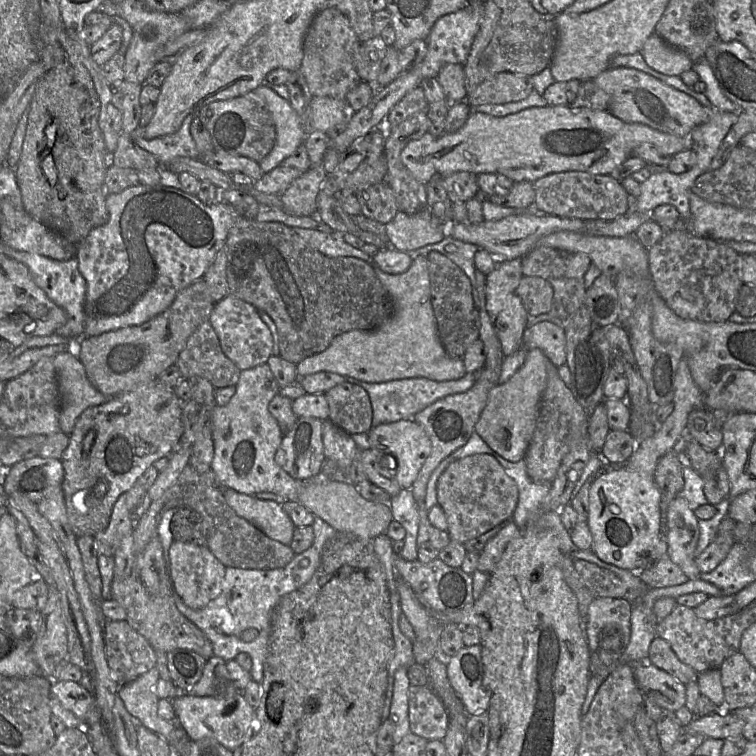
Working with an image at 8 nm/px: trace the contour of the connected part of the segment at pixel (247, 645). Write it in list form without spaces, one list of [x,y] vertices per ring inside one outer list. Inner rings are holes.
[[[316,515],[312,527],[312,546],[300,554],[295,554],[291,562],[283,568],[257,570],[226,567],[220,594],[201,609],[188,607],[173,590],[177,609],[209,638],[214,656],[228,661],[235,659],[239,653],[249,654],[252,659],[251,678],[258,683],[263,679],[263,665],[269,652],[271,621],[275,607],[284,595],[302,587],[313,577],[321,564],[325,544],[338,532]],[[247,629],[256,629],[257,636],[250,642],[243,642],[240,635]]]

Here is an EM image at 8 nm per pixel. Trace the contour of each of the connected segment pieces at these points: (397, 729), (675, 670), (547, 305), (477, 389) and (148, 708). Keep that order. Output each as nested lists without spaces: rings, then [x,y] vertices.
[[[402,666],[394,673],[393,695],[389,718],[394,725],[393,741],[395,744],[410,732],[408,717],[408,689],[410,682],[407,669],[407,666]]]
[[[656,635],[649,646],[648,661],[684,685],[697,681],[698,672],[681,662],[670,644],[660,636]]]
[[[523,276],[517,293],[529,316],[538,316],[550,312],[553,288],[547,280],[537,276]]]
[[[479,300],[478,311],[480,313],[481,322],[480,339],[485,345],[486,362],[484,367],[476,374],[476,381],[474,385],[466,392],[448,395],[437,400],[422,411],[418,412],[413,418],[414,421],[423,427],[431,441],[431,453],[423,464],[416,481],[410,489],[418,504],[420,514],[420,523],[417,536],[418,546],[429,541],[429,535],[432,528],[428,519],[429,509],[425,507],[424,503],[427,484],[430,476],[446,457],[448,457],[456,449],[465,445],[470,439],[472,433],[474,432],[475,425],[479,420],[483,409],[485,408],[490,390],[498,385],[502,363],[505,358],[502,352],[501,343],[497,337],[495,328],[488,314],[486,301],[485,303],[482,303]]]
[[[153,667],[134,681],[120,685],[117,696],[122,699],[128,712],[142,725],[168,741],[177,723],[166,721],[158,715],[160,699],[155,693],[155,685],[159,678],[158,669]]]

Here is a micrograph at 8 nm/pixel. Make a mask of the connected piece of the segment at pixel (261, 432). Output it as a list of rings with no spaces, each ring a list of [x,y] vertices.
[[[267,363],[241,370],[235,394],[223,406],[212,410],[214,456],[210,464],[217,479],[238,492],[273,492],[287,501],[296,501],[302,489],[313,481],[292,478],[276,461],[283,433],[270,413],[270,401],[279,393],[279,385]]]

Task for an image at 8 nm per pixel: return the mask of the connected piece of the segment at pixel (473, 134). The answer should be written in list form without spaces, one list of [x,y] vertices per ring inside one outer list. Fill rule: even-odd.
[[[569,106],[531,107],[504,117],[495,117],[486,113],[472,111],[465,124],[453,133],[434,136],[429,131],[421,138],[410,141],[401,151],[403,165],[413,177],[422,184],[427,184],[433,175],[447,177],[455,172],[467,171],[474,174],[499,173],[513,182],[534,182],[551,173],[582,171],[592,174],[610,175],[632,151],[643,143],[650,143],[662,153],[675,155],[681,151],[692,150],[690,134],[675,136],[653,129],[641,123],[626,123],[610,111],[589,108],[572,109]]]

